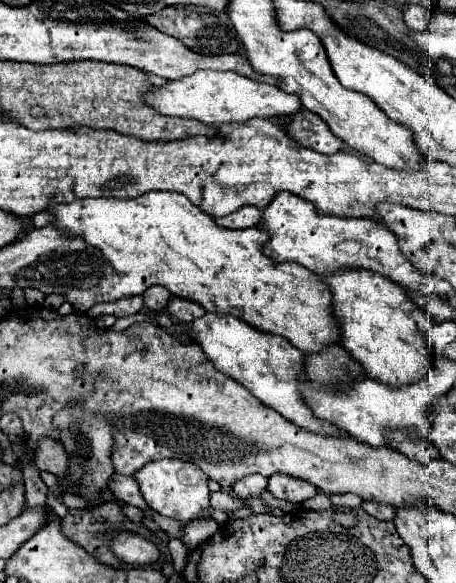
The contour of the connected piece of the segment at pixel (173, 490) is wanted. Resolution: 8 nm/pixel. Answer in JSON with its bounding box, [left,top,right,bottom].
[134,459,210,521]

